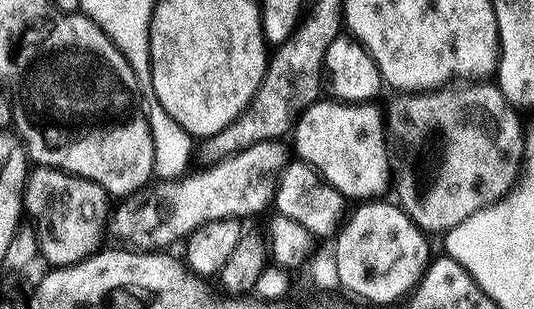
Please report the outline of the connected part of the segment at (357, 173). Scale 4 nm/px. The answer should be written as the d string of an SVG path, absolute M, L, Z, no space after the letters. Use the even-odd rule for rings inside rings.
M327 104L316 111L310 111L307 114L303 114L300 122L292 129L291 138L293 138L296 157L309 165L312 169L315 169L322 176L322 179L334 186L335 189L341 186L343 190L340 194L342 194L344 199L355 202L367 202L378 199L382 195L377 191L377 188L380 188L383 192L388 189L391 182L391 175L390 171L381 170L381 168L371 168L369 164L363 164L363 162L357 158L357 148L355 148L357 134L367 134L369 122L347 124L347 119L350 118L351 114L353 115L351 104L346 104L345 106L331 106Z

